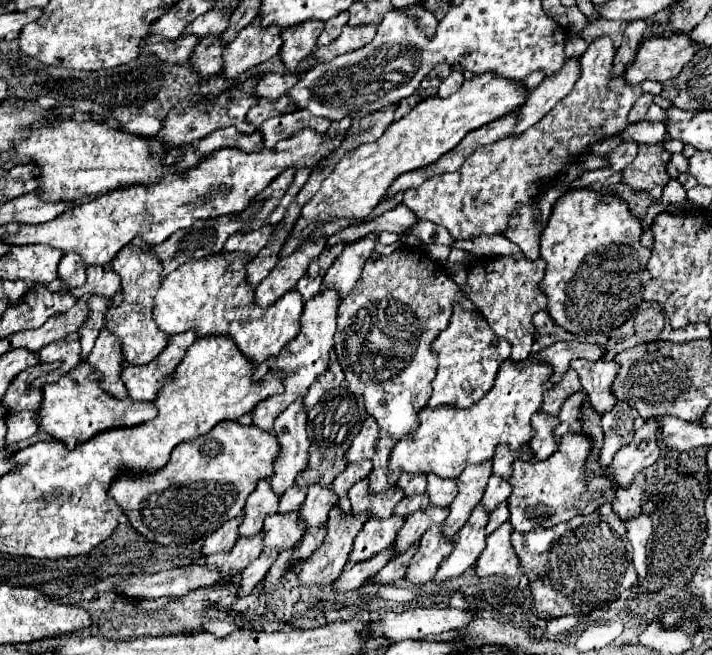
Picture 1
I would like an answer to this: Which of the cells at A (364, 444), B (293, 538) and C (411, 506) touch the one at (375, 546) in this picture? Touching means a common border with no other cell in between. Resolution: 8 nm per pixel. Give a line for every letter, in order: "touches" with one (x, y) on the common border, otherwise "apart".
A: apart
B: apart
C: touches (399, 516)

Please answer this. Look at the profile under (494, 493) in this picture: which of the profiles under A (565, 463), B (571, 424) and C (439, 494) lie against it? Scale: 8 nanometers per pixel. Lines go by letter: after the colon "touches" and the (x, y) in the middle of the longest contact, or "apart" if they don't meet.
A: touches (511, 489)
B: apart
C: apart

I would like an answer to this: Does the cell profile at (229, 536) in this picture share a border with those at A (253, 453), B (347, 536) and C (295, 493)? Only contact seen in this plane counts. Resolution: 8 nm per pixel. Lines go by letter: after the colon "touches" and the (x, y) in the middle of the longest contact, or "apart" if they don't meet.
A: touches (220, 526)
B: apart
C: apart

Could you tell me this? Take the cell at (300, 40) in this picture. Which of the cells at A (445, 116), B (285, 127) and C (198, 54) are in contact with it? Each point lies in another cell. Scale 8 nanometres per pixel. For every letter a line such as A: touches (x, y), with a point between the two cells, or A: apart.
A: apart
B: apart
C: apart

